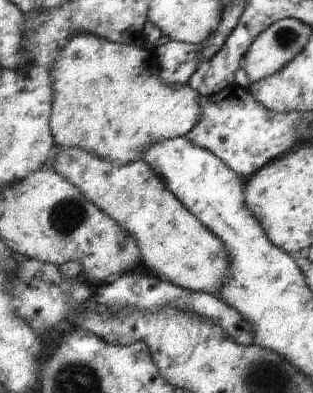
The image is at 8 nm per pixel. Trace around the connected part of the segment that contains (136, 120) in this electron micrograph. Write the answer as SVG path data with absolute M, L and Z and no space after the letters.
M90 33L73 34L56 54L54 62L52 63L52 71L50 74L52 75L53 82L53 97L49 125L55 145L62 148L82 149L89 155L94 155L100 160L108 161L113 167L119 168L124 166L126 163L141 160L144 153L153 144L185 135L187 131L193 127L193 124L197 121L198 115L200 114L200 107L197 103L199 95L196 90L191 89L188 84L183 86L168 86L158 78L157 58L154 57L154 50L145 46L145 42L141 46L134 46L108 42L95 37Z

